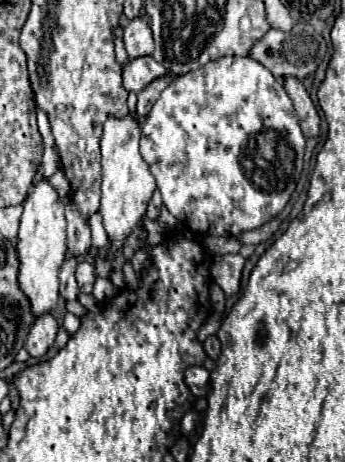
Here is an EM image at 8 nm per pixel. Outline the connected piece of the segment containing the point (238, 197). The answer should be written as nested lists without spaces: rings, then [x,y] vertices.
[[[223,56],[223,58],[207,62],[203,68],[197,68],[195,72],[177,76],[161,92],[161,98],[151,108],[151,112],[143,124],[143,134],[141,134],[141,156],[151,166],[151,174],[155,176],[157,188],[163,196],[163,204],[183,226],[187,226],[189,230],[193,230],[201,236],[237,236],[241,232],[255,230],[261,224],[275,218],[285,208],[285,204],[289,202],[289,198],[297,186],[297,180],[303,170],[303,152],[305,152],[305,136],[301,132],[291,98],[287,96],[285,88],[273,78],[273,74],[263,64],[259,64],[257,60],[253,60],[249,56]]]

